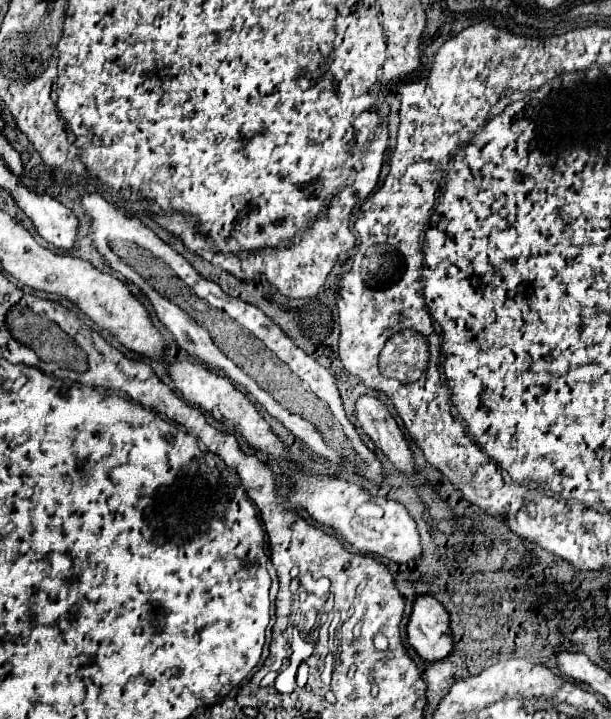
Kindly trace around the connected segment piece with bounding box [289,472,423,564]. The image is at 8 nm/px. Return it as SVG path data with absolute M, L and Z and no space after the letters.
M295 472L293 480L295 490L289 494L291 504L295 508L305 508L317 522L335 528L359 552L377 554L397 564L407 564L421 558L423 550L415 520L399 502L381 496L369 496L369 492L357 484L311 472Z

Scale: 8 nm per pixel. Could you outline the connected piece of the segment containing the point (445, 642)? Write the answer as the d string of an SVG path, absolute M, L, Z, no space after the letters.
M417 594L413 600L407 624L407 640L413 650L429 662L449 656L453 648L449 614L433 596Z

